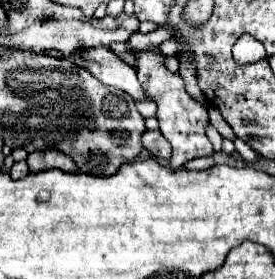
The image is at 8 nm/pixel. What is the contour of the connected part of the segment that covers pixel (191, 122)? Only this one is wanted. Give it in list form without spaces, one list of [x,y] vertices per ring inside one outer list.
[[[153,47],[147,51],[141,51],[137,57],[137,63],[139,63],[137,77],[139,77],[139,83],[143,85],[143,89],[147,89],[147,97],[157,103],[159,131],[171,143],[171,149],[173,149],[173,153],[169,157],[169,167],[181,169],[191,159],[213,155],[211,141],[205,135],[205,127],[209,123],[209,117],[207,117],[205,105],[199,105],[195,99],[191,99],[187,95],[181,75],[167,71],[163,61],[165,61],[165,57],[155,53]]]

